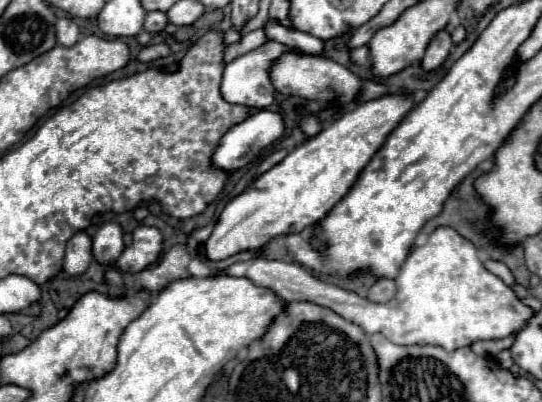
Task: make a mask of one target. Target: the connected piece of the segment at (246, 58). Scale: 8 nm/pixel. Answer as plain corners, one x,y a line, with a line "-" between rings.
268,40
260,48
232,60
230,64
226,64
224,74
222,74
222,84
220,84
222,98
230,104
242,104
242,106
248,106
248,108
268,108
274,102
274,86
268,78
268,70
270,70
270,64
286,50
296,52
296,48
290,48
290,46
284,46
280,42

